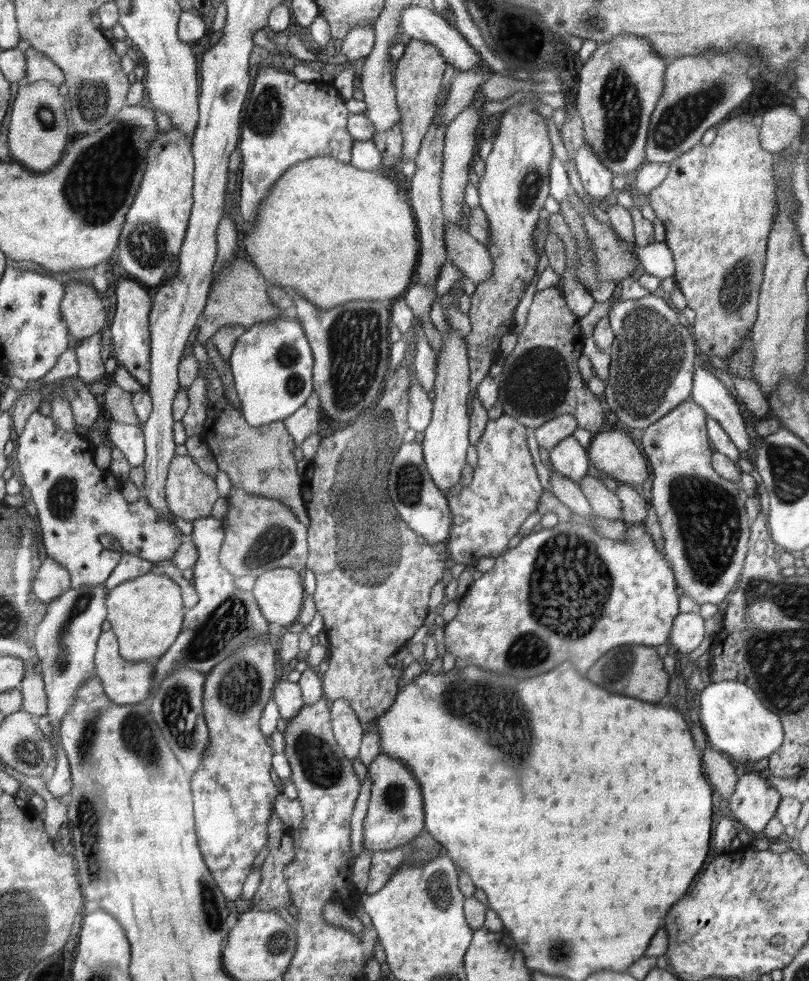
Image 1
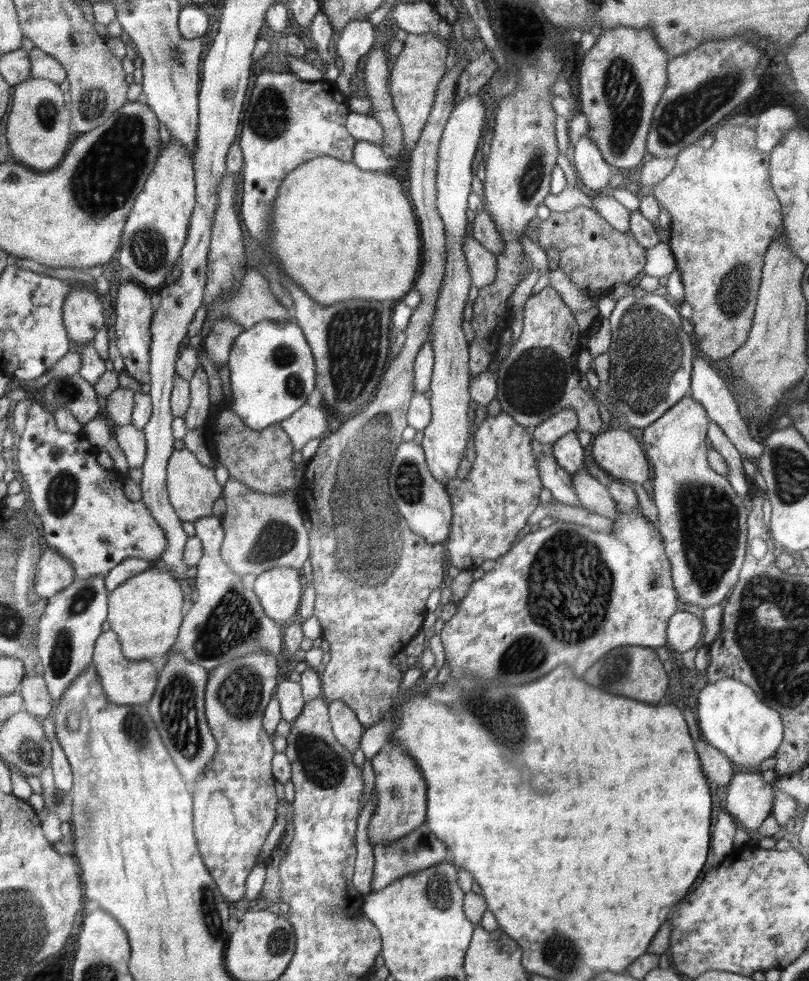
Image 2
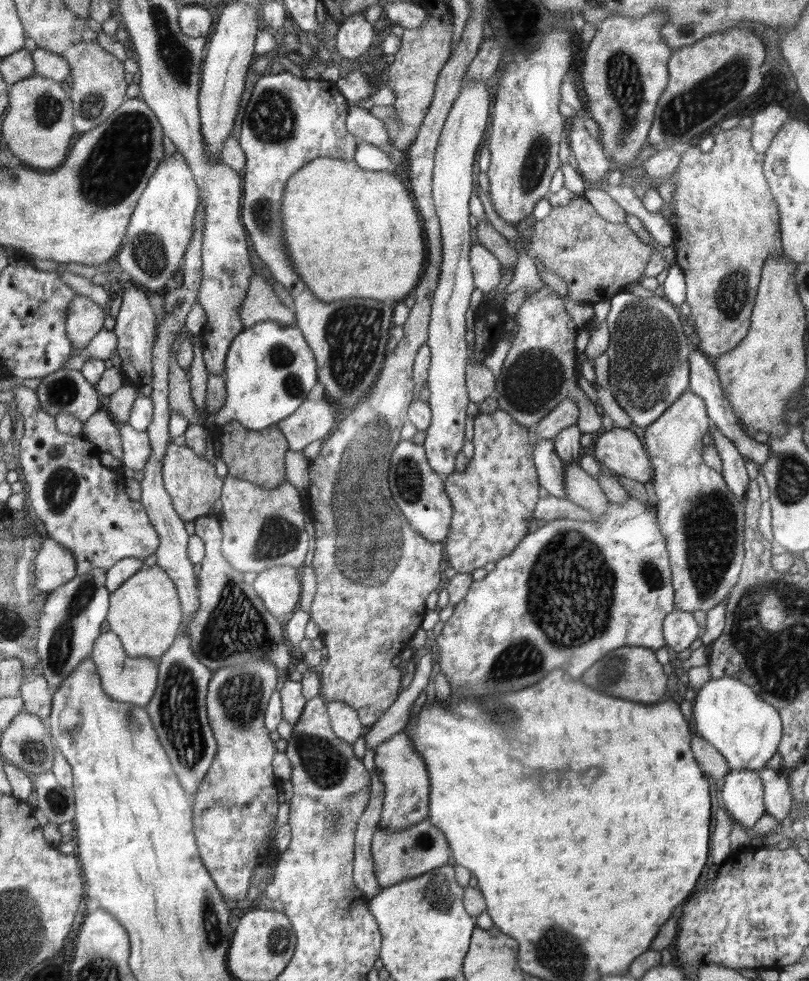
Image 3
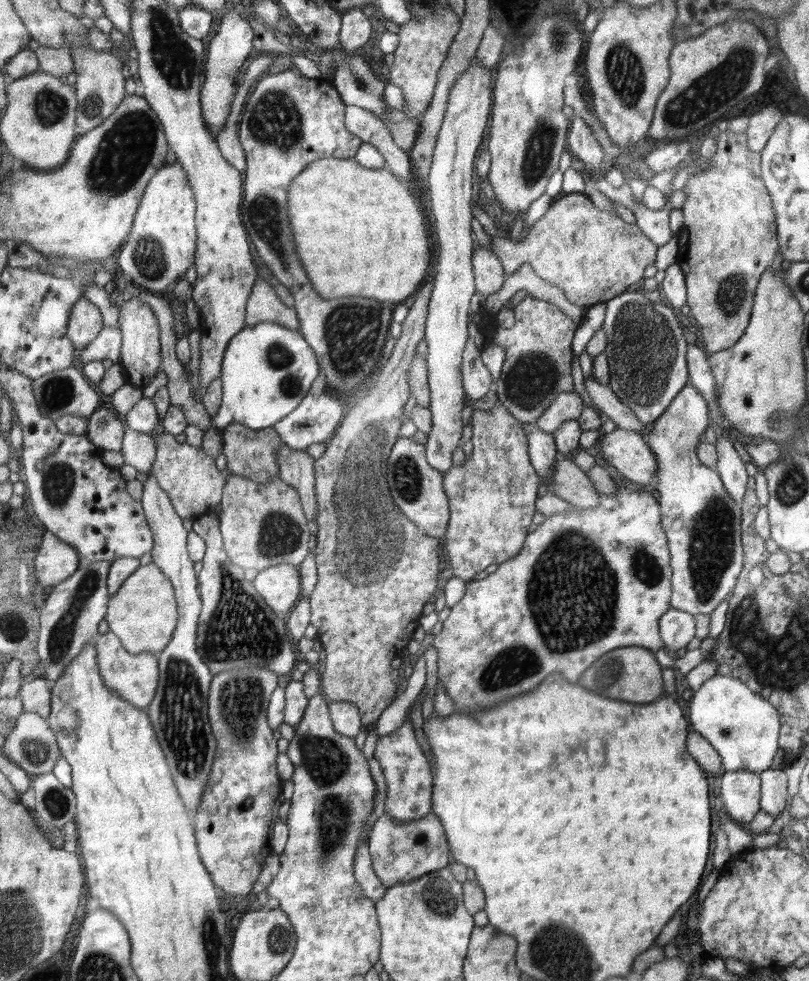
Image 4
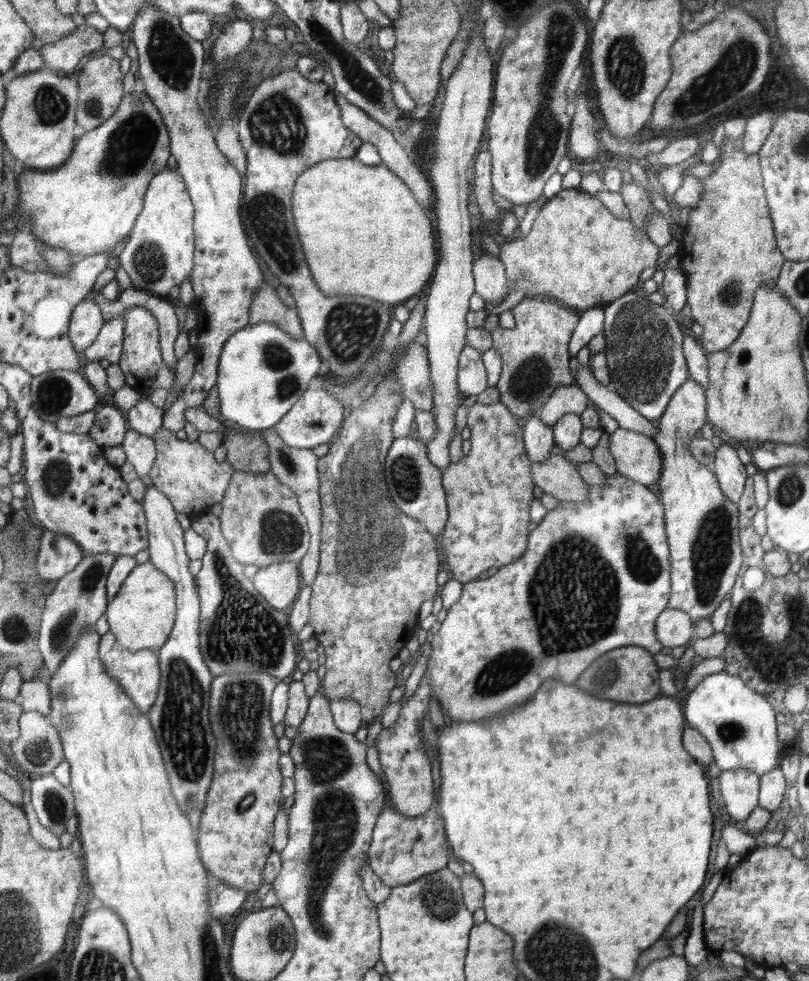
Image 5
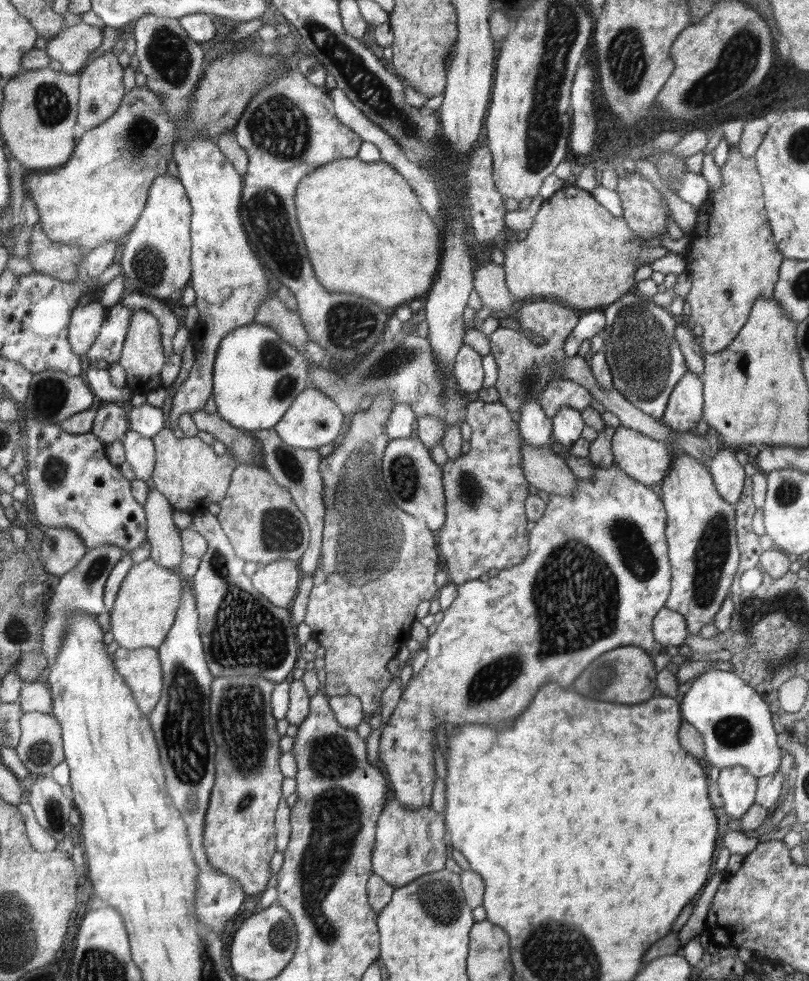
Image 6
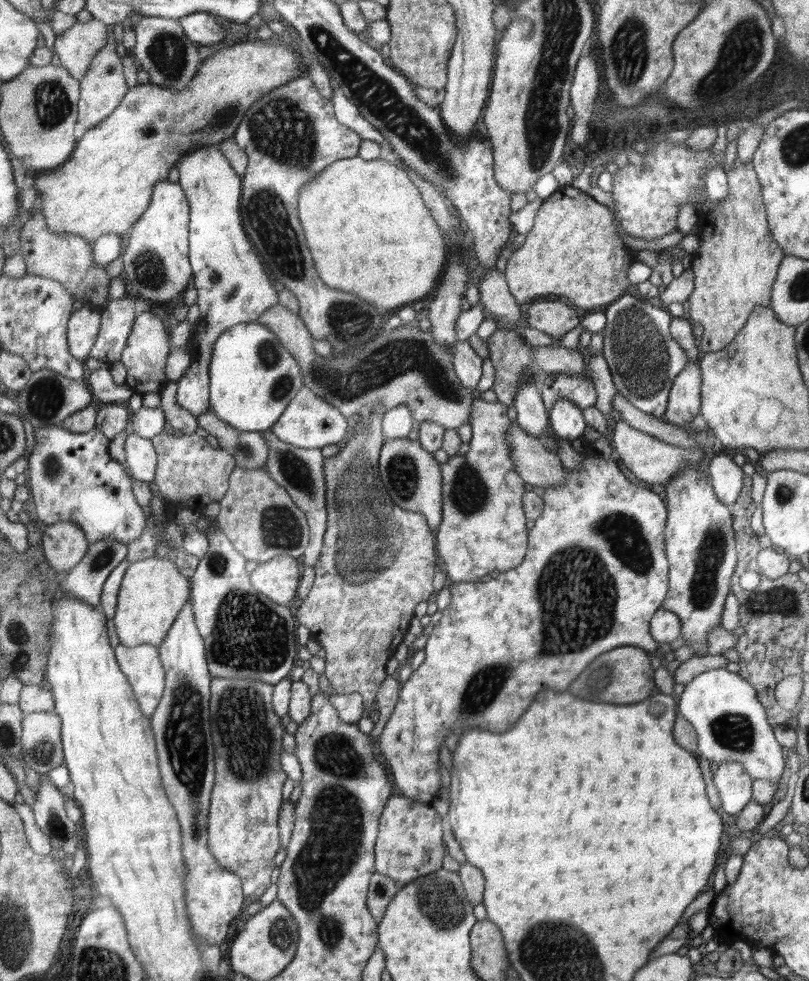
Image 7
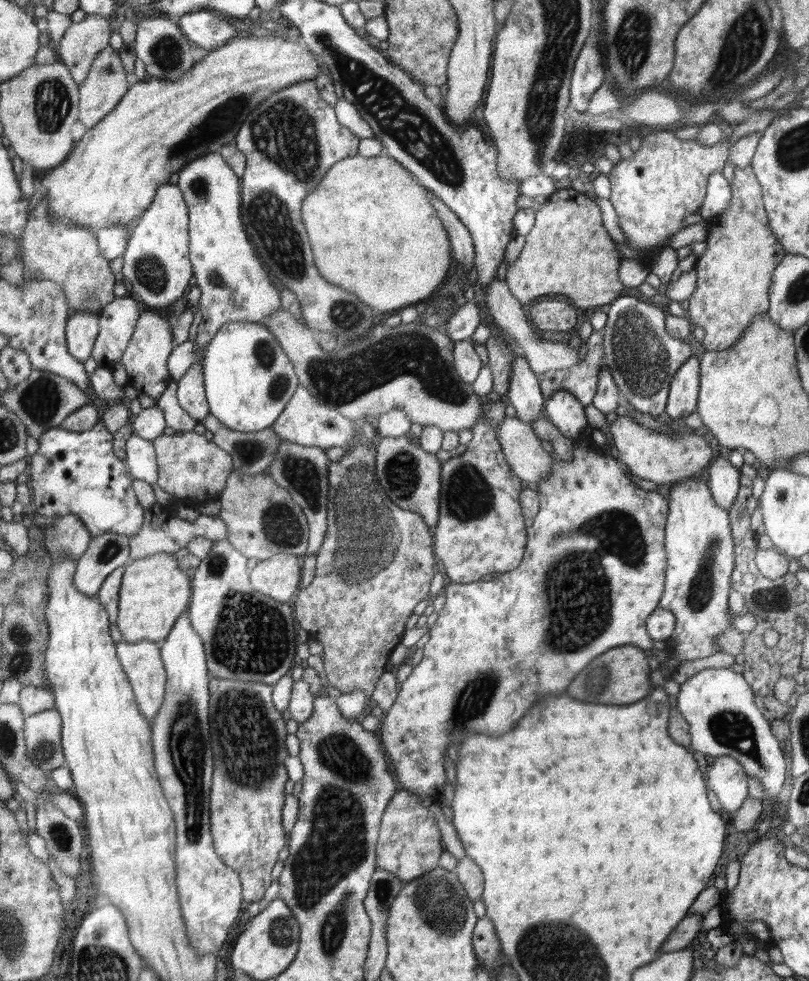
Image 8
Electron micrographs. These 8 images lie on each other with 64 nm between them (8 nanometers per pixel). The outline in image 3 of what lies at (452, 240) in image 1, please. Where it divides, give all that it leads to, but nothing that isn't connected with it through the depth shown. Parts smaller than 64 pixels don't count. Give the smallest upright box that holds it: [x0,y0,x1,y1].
[470,243,502,295]

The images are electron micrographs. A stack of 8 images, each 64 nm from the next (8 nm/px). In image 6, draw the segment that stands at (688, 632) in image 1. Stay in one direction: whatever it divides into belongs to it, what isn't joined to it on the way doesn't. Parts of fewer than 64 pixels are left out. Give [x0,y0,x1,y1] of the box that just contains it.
[652,607,688,647]

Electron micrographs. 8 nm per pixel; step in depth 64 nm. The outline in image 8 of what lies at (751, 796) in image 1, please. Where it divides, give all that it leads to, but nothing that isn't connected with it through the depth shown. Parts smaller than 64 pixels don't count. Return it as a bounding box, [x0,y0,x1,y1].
[707,756,749,813]

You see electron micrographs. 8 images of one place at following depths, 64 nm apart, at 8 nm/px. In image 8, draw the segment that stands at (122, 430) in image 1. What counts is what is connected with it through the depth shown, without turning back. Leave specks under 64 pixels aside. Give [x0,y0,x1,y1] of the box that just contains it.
[124,435,158,485]

